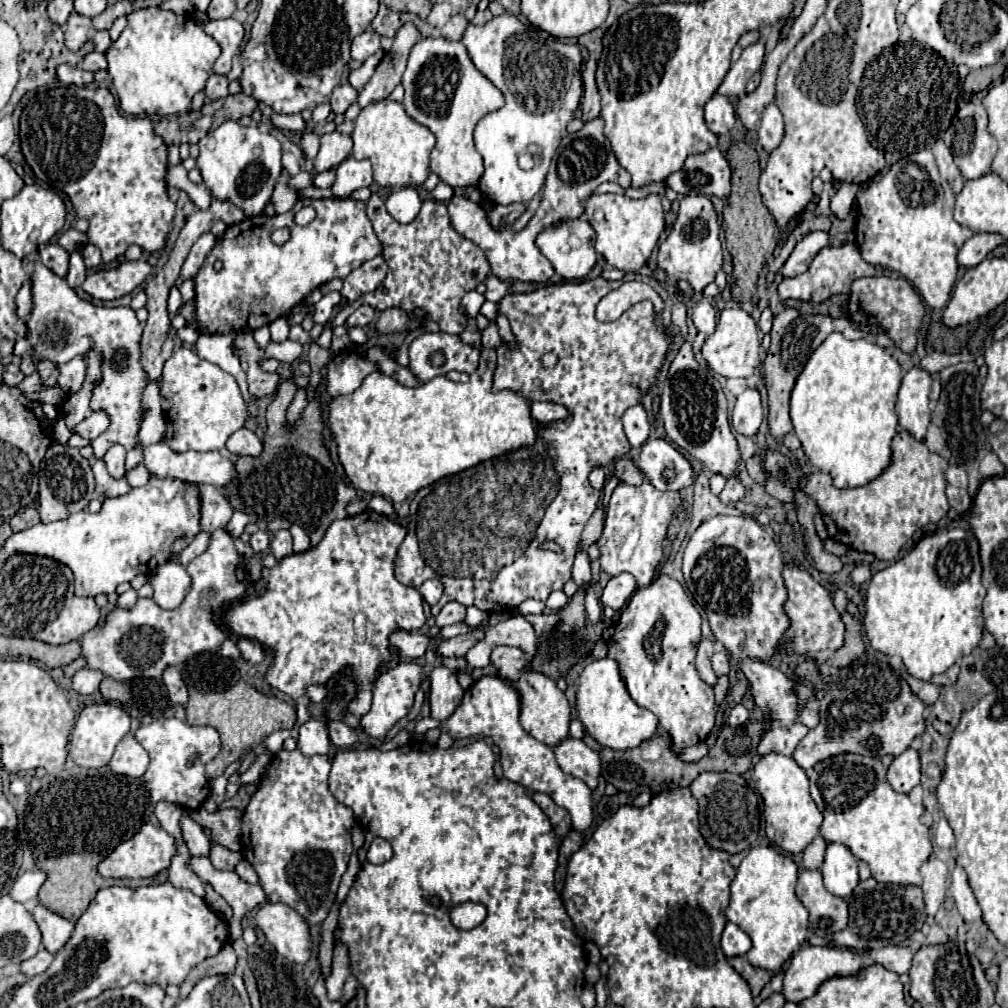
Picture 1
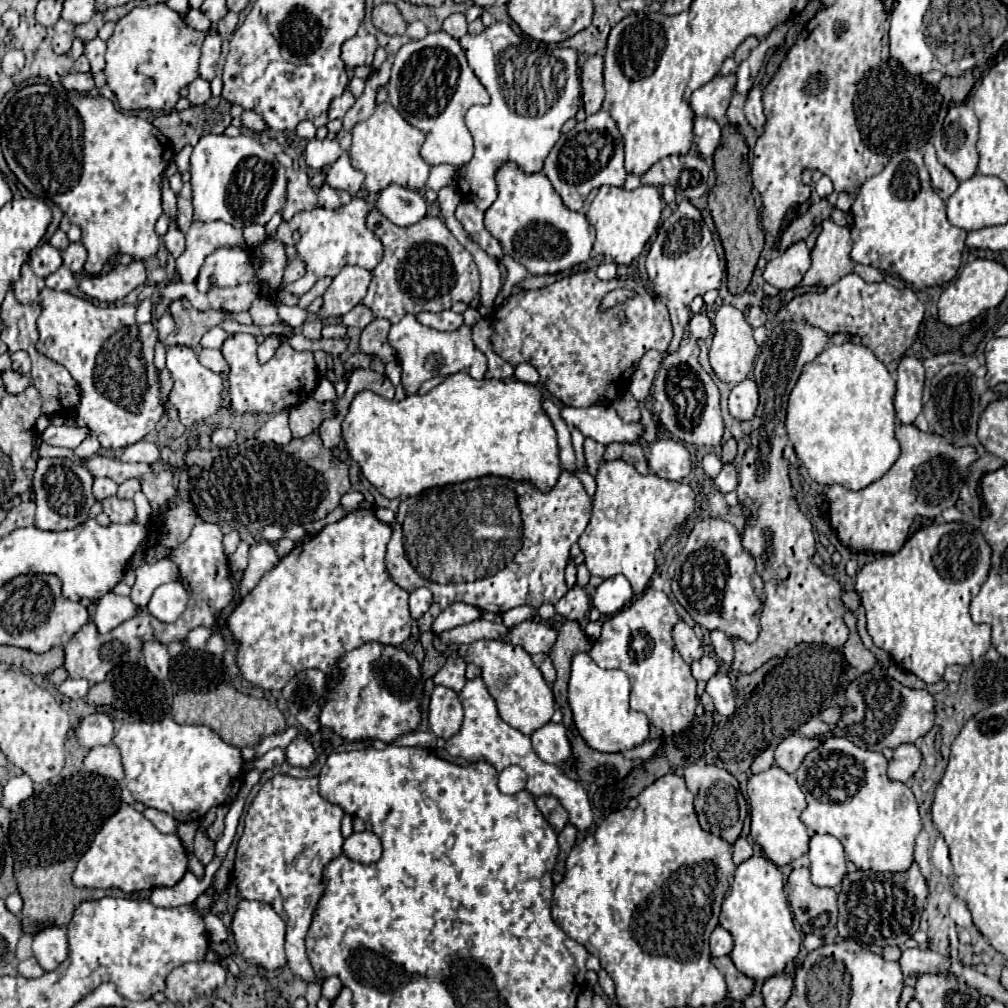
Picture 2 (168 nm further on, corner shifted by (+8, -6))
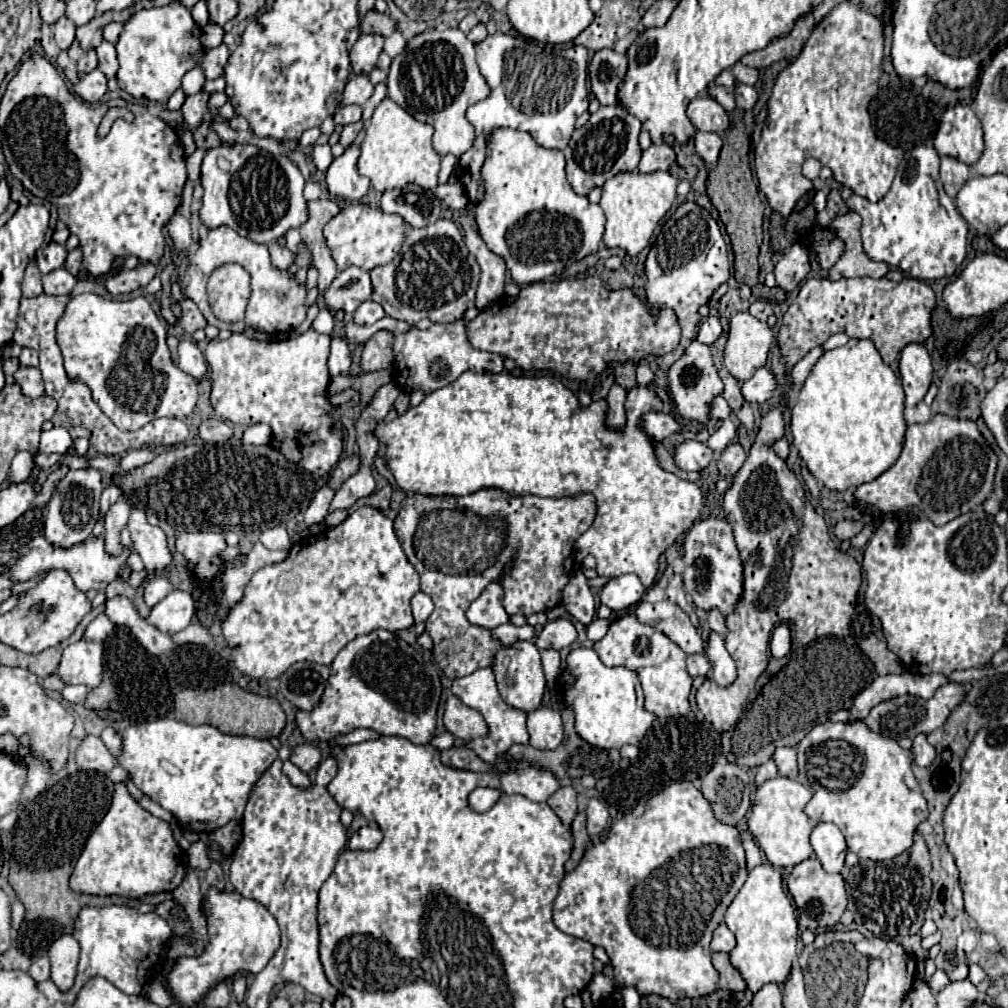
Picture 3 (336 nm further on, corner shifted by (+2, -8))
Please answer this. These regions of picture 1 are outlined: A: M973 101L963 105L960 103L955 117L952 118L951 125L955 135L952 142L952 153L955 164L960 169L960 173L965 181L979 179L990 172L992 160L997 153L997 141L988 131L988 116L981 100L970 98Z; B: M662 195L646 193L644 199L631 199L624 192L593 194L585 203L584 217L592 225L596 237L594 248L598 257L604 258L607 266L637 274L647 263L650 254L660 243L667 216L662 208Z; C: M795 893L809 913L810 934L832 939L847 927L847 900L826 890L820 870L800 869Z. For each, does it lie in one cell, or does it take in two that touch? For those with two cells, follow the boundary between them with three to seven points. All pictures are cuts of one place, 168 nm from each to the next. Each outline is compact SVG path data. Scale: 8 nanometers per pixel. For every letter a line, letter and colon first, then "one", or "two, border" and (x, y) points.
A: one
B: one
C: one

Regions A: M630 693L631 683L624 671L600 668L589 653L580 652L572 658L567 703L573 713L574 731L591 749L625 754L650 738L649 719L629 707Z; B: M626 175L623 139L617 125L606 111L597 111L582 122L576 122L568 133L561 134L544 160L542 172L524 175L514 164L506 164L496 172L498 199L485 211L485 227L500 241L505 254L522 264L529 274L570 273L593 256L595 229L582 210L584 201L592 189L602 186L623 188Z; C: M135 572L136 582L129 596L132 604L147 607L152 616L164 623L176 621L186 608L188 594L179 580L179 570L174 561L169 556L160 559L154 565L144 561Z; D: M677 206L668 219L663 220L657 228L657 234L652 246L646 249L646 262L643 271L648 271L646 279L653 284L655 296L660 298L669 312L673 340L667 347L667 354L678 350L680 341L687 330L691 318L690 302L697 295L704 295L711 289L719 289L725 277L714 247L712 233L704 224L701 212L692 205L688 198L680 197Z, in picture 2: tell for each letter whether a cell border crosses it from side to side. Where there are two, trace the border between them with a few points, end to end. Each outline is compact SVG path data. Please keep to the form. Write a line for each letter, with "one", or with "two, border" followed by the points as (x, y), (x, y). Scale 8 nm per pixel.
A: one
B: two, border (542, 171), (562, 202), (572, 210), (582, 212)
C: two, border (178, 580), (170, 580), (160, 584), (153, 591), (147, 606)
D: one

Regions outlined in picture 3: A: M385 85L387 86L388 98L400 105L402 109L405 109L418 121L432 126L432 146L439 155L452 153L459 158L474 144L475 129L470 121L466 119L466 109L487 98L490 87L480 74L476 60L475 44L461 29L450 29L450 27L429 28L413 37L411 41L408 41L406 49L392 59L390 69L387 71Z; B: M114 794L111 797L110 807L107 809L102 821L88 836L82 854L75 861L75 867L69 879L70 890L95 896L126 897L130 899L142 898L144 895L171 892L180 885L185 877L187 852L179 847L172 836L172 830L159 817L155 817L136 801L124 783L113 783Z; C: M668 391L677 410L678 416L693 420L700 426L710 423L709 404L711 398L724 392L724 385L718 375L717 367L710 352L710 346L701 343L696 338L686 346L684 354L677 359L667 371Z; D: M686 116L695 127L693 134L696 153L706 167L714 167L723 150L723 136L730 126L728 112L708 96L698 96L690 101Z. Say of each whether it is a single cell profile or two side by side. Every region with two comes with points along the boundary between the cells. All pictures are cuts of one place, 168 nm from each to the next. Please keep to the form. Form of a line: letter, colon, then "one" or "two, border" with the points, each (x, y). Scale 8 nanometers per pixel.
A: one
B: one
C: one
D: two, border (695, 130), (716, 132), (721, 137)

